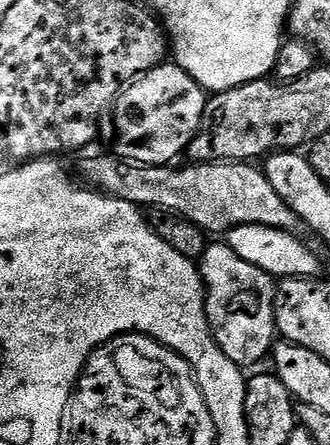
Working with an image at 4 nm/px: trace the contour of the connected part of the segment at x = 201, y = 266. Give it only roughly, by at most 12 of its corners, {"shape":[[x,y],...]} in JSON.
{"shape":[[227,242],[198,260],[216,343],[242,369],[277,342],[276,283]]}

